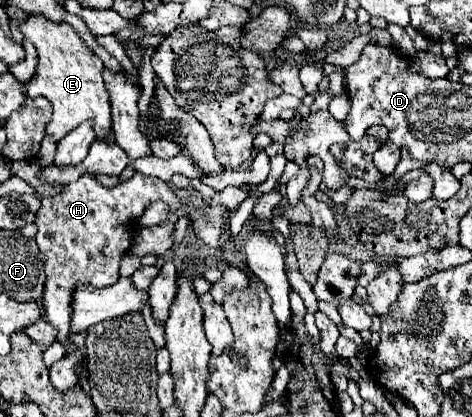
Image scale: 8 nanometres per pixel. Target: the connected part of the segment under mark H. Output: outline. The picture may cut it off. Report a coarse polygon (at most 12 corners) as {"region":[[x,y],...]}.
{"region":[[86,173],[42,199],[42,299],[68,353],[74,285],[114,285],[130,221],[182,205],[142,173]]}

